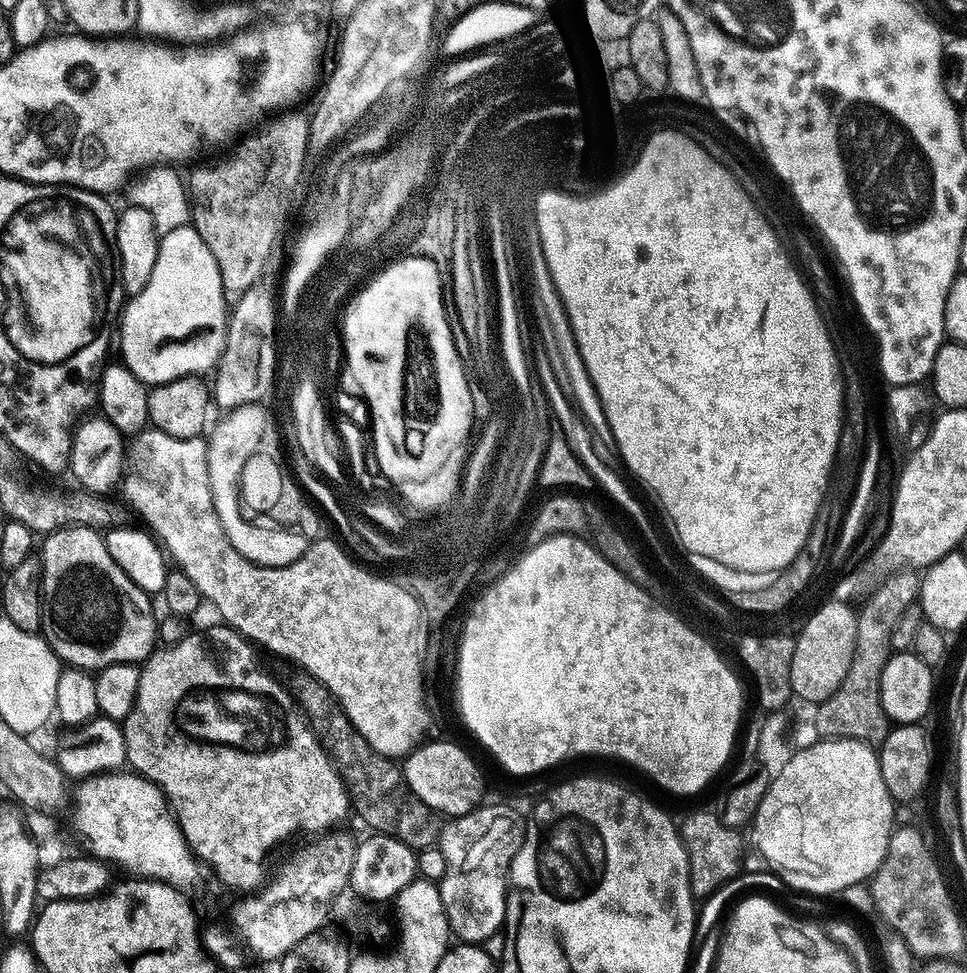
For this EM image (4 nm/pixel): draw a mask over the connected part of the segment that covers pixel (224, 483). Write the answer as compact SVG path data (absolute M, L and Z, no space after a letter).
M240 402L229 407L223 413L225 416L216 425L211 425L212 433L211 428L207 433L208 485L212 491L212 510L238 554L267 568L281 568L294 562L308 549L310 541L320 532L320 520L312 516L313 505L300 484L289 473L288 477L280 465L280 440L276 437L275 422L268 417L262 405L250 403L254 402Z

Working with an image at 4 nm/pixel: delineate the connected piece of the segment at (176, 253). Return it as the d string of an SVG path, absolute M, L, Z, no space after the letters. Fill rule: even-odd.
M191 223L178 226L178 230L170 230L160 236L158 246L158 258L154 262L154 270L150 273L150 282L139 292L137 296L131 297L122 309L120 320L120 338L118 348L132 348L132 350L118 350L119 355L130 356L132 362L138 352L150 352L150 336L152 340L160 340L162 336L178 336L184 334L200 324L218 322L221 318L220 304L226 300L226 294L221 286L220 275L214 256L210 254L210 248L198 234Z

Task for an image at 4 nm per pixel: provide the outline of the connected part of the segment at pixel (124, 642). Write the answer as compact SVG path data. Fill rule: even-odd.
M60 528L56 532L47 533L43 540L44 549L39 549L38 552L40 557L40 601L42 602L40 632L48 641L48 645L56 652L56 657L65 665L85 670L99 670L111 664L139 665L147 660L158 644L158 615L156 616L155 610L152 609L153 597L141 590L133 580L126 578L122 566L118 566L118 562L114 562L114 558L110 558L110 550L106 550L103 535L94 528Z

